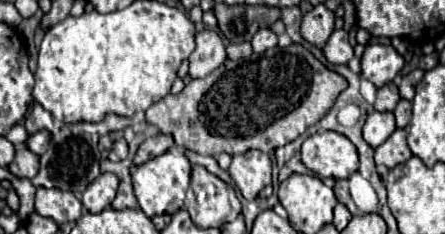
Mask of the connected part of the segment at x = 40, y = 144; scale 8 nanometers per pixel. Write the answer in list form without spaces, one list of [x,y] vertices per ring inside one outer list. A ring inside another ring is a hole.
[[[38,131],[38,133],[30,135],[30,139],[26,141],[26,145],[28,145],[30,151],[42,155],[42,153],[46,153],[46,149],[50,145],[50,133],[48,131]]]

